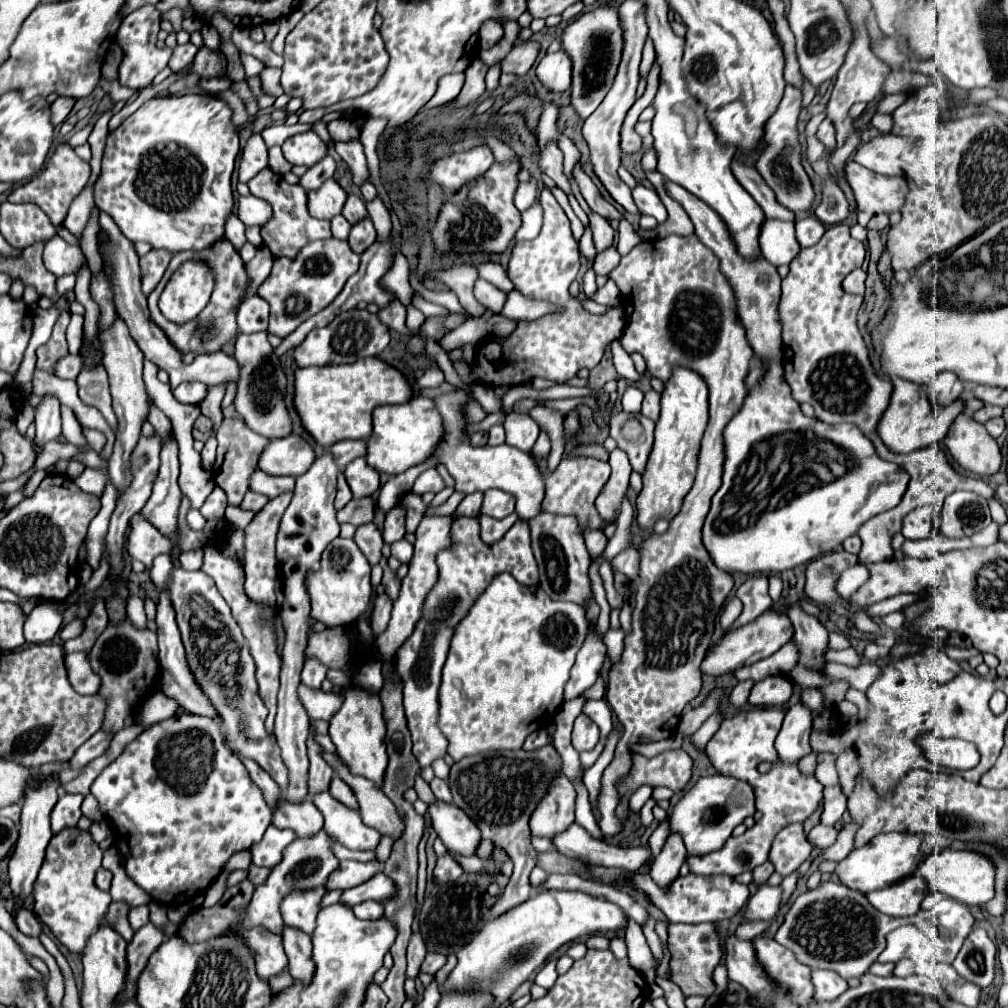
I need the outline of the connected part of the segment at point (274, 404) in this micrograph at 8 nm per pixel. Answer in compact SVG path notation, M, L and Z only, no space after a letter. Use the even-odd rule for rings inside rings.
M267 332L257 334L239 334L235 346L235 360L239 362L239 380L235 394L235 410L245 420L245 424L265 436L267 440L283 438L293 432L293 422L285 404L287 392L287 374L281 364L281 358L275 354L275 348L267 340Z

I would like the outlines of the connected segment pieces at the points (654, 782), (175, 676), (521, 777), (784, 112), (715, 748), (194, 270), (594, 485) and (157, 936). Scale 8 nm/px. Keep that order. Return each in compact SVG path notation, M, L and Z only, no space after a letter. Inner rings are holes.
M685 750L663 752L655 758L645 758L643 754L631 756L633 766L627 776L619 778L617 792L621 794L621 802L615 808L617 818L629 818L629 798L643 784L649 786L667 786L673 792L679 792L691 778L691 758Z
M167 594L159 596L159 604L157 604L157 634L159 634L159 664L161 664L161 682L163 682L163 694L167 694L169 698L175 698L181 708L185 708L191 714L203 714L207 718L213 718L219 722L219 716L215 714L215 708L207 702L207 696L203 694L203 690L199 690L195 676L191 674L191 668L187 666L187 656L183 650L183 642L179 628L176 622L176 614L173 612L171 600L167 598Z
M549 742L535 752L499 750L467 756L451 766L449 788L453 792L453 802L479 826L481 836L493 840L499 848L503 848L515 864L511 882L497 896L491 908L493 916L515 908L533 894L529 874L537 862L537 850L531 844L529 818L535 812L535 806L539 806L539 802L543 800L543 794L547 794L553 778L561 774L561 764L563 762L559 752L555 750L553 742Z
M787 84L785 94L775 110L775 114L765 122L763 126L763 146L759 150L759 158L755 162L757 172L761 174L763 180L767 180L767 186L773 190L775 200L781 206L787 206L791 212L807 212L811 204L815 202L815 192L813 184L801 166L801 142L799 142L799 132L797 132L797 116L801 112L801 92Z
M747 708L741 714L723 720L719 730L711 738L709 754L713 754L713 766L725 776L741 778L755 786L755 806L763 816L743 836L731 836L721 850L699 858L687 858L691 872L729 876L751 872L755 866L767 862L771 842L779 834L779 830L793 822L805 822L805 818L811 816L819 806L823 798L823 786L815 778L801 776L797 766L777 766L777 750L773 742L781 730L783 716L783 710L779 708ZM767 762L773 764L769 770L765 768Z
M185 262L159 296L159 310L175 324L189 322L207 306L213 290L211 270L199 262Z
M590 457L563 458L561 464L545 478L545 498L541 502L541 510L551 514L575 514L579 518L581 530L587 526L597 530L603 520L599 518L594 502L610 474L610 465L603 460Z
M145 924L141 930L135 932L133 940L127 946L127 990L123 990L123 998L119 1002L127 1002L127 998L135 998L137 994L137 980L147 966L149 956L157 950L157 946L165 940L163 932L153 924Z

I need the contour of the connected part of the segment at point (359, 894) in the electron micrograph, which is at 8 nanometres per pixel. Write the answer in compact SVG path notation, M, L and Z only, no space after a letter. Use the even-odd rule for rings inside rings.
M379 872L373 878L369 878L367 882L359 884L355 888L345 890L343 896L341 896L341 900L339 900L339 904L351 908L351 906L355 906L359 902L365 902L365 900L385 900L393 892L395 892L393 882L383 872Z

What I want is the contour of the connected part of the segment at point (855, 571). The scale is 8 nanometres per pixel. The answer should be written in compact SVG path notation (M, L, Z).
M857 562L855 566L847 568L839 582L837 582L837 592L843 596L843 598L851 598L851 594L855 594L855 590L859 590L859 586L863 586L863 582L867 582L869 578L869 570L865 564Z

